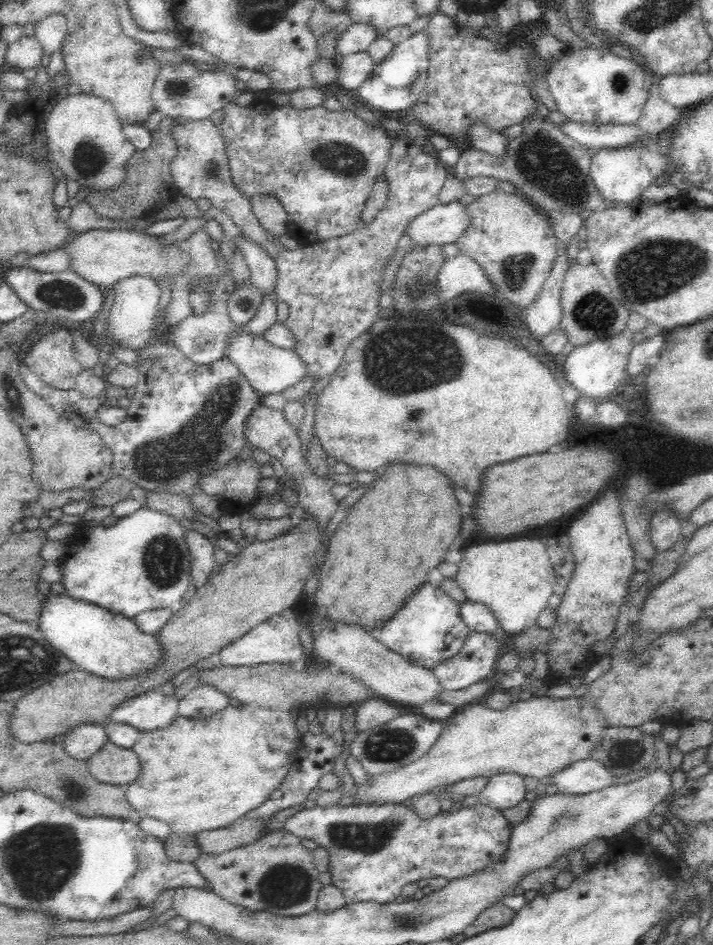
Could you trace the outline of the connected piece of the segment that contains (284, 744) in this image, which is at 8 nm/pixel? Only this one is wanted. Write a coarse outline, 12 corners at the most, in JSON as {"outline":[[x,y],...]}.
{"outline":[[228,705],[142,731],[126,800],[225,828],[293,764],[290,712]]}

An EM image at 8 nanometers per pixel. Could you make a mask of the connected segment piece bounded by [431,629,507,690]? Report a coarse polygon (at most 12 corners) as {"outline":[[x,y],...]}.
{"outline":[[470,629],[462,648],[431,671],[462,690],[496,672],[506,649],[499,631]]}

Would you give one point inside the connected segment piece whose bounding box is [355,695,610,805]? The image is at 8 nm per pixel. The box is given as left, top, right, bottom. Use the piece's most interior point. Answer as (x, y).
(538, 737)

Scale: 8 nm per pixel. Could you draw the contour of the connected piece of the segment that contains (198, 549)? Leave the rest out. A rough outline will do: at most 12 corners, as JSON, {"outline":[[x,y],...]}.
{"outline":[[185,529],[191,583],[206,586],[216,566],[215,546],[198,531]]}

